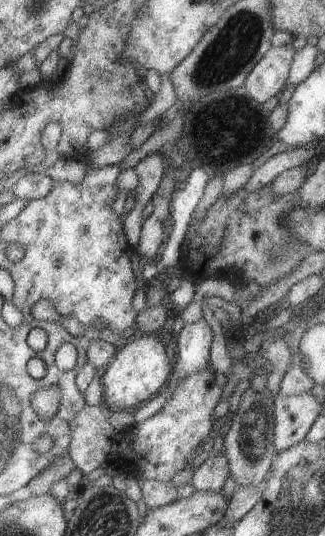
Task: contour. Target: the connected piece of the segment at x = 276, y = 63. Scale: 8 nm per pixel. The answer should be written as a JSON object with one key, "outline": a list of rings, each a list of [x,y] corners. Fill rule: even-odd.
{"outline":[[[276,46],[270,47],[264,53],[244,81],[250,100],[262,104],[274,95],[279,96],[287,84],[287,74],[294,52],[290,46]]]}

